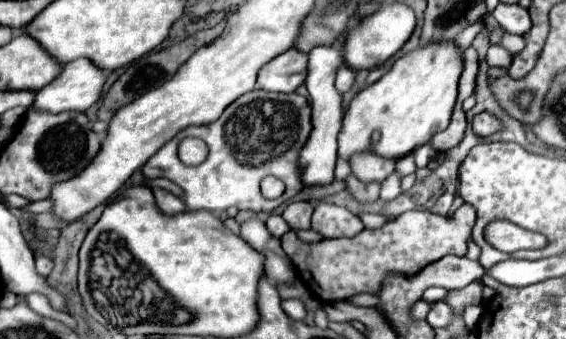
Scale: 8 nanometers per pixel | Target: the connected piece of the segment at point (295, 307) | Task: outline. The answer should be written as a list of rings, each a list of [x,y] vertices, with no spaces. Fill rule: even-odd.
[[[285,299],[281,305],[283,305],[283,311],[285,311],[291,319],[295,319],[295,321],[303,321],[303,319],[305,319],[305,307],[303,307],[301,301],[295,301],[295,299],[287,301],[287,299]]]

